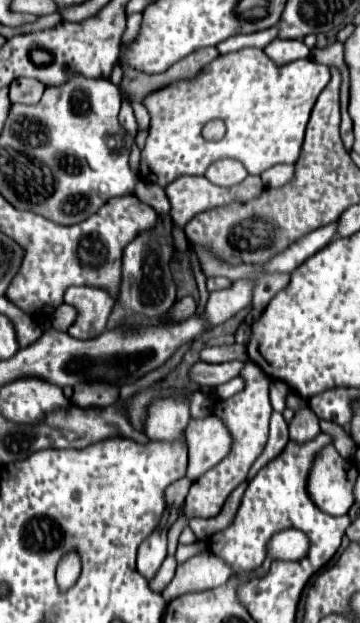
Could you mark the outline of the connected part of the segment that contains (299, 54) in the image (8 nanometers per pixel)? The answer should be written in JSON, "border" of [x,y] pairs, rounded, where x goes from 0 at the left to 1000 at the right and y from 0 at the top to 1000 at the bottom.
{"border":[[[758,64],[742,77],[736,77],[736,87],[769,103],[769,106],[786,106],[797,100],[814,100],[814,96],[831,96],[831,93],[853,93],[858,90],[858,77],[836,67],[836,64]]]}

